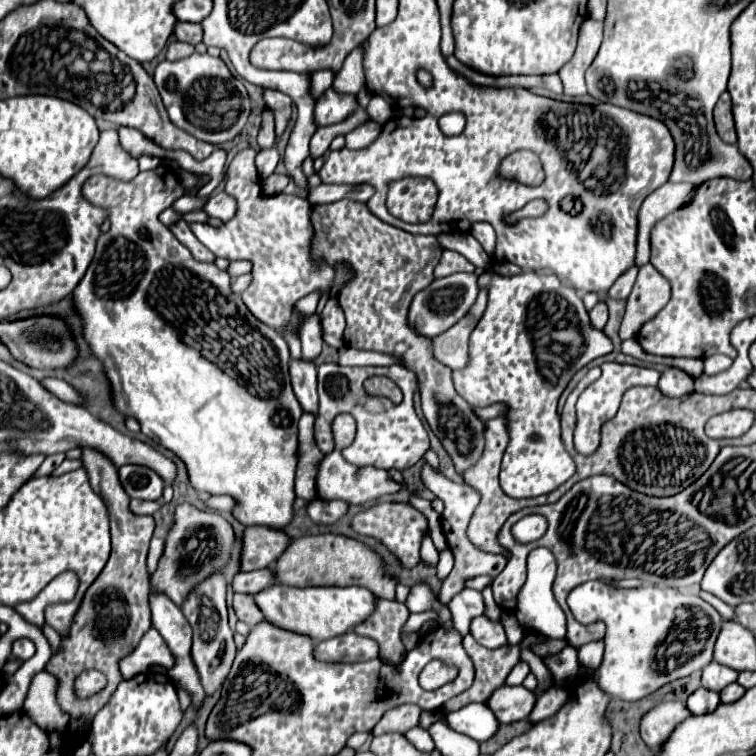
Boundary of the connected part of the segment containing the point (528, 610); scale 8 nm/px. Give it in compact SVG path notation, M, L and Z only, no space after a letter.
M535 548L527 558L527 582L517 598L517 620L523 628L539 630L547 638L565 638L565 614L553 598L553 578L555 578L555 558L547 548Z

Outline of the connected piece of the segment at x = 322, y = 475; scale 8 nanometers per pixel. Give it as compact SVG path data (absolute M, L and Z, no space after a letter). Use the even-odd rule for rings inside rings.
M327 454L323 466L319 466L319 482L317 482L317 496L319 498L341 498L349 504L365 504L369 500L377 500L383 494L399 492L401 486L389 478L385 470L373 466L355 466L349 464L341 454Z

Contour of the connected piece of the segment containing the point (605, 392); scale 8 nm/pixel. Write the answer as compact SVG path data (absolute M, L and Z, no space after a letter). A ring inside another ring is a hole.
M605 362L601 370L603 370L601 378L593 382L577 400L577 428L574 431L574 446L577 452L585 456L592 454L598 448L601 426L617 414L623 392L633 386L657 386L659 376L661 376L653 368L639 368L639 366L617 364L617 362Z

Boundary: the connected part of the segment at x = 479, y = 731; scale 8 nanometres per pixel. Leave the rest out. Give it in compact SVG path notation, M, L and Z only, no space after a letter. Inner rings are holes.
M467 704L445 716L445 722L451 730L461 732L473 740L487 740L499 728L497 718L487 710L487 704Z

